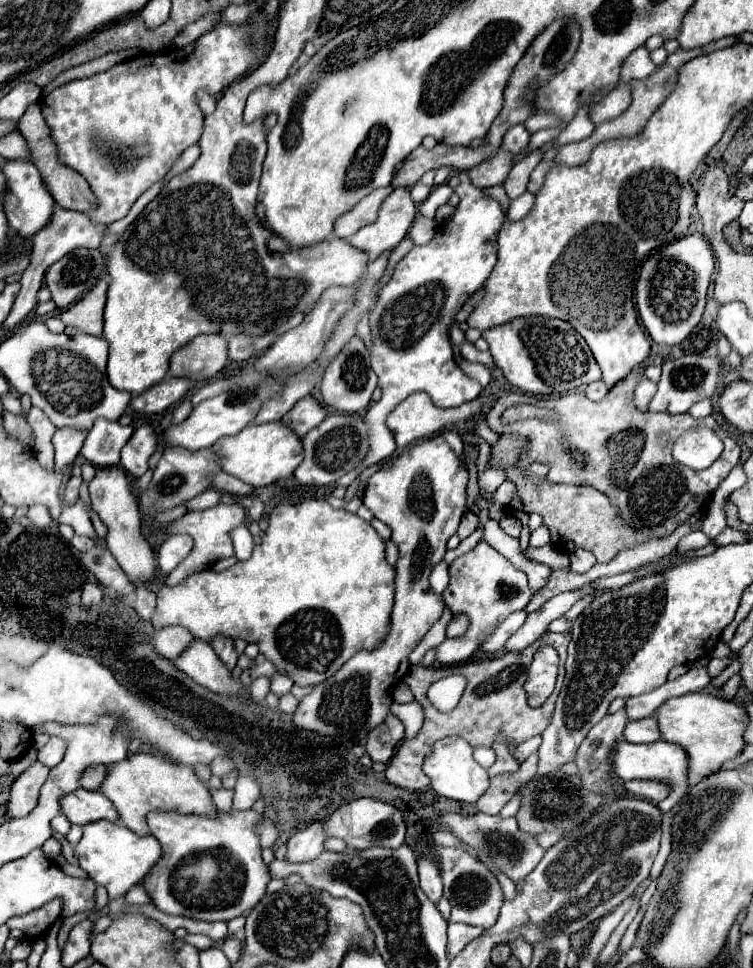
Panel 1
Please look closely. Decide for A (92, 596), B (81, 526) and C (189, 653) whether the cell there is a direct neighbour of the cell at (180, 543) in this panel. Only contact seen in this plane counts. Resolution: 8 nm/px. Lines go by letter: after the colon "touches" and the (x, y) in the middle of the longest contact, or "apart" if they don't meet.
A: apart
B: apart
C: apart

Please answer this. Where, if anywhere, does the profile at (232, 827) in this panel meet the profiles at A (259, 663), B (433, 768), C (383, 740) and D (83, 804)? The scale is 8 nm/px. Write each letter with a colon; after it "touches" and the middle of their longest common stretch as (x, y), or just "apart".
A: apart
B: apart
C: apart
D: apart

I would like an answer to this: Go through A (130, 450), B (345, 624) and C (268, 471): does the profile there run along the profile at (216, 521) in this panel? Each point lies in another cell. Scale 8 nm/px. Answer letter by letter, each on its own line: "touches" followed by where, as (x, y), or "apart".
A: apart
B: touches (179, 583)
C: apart

